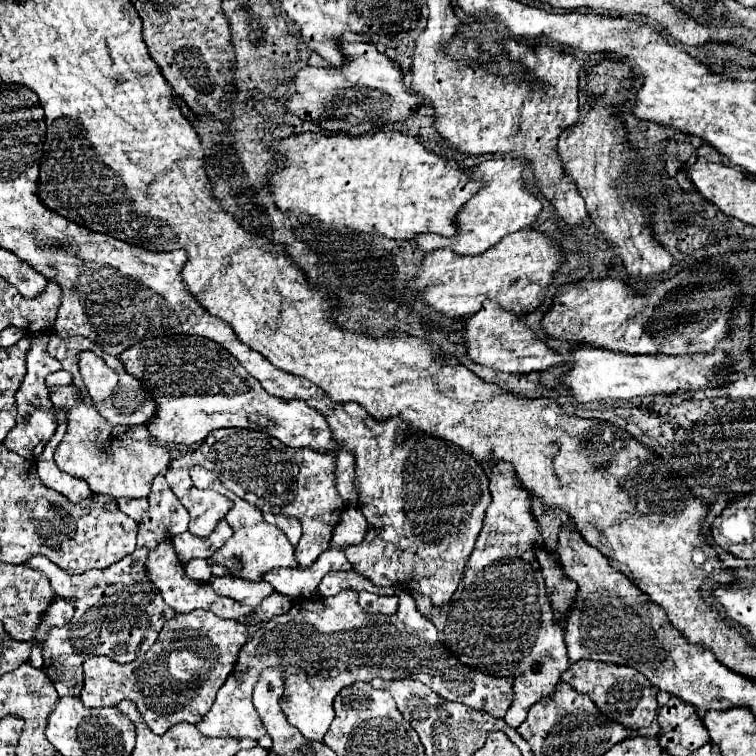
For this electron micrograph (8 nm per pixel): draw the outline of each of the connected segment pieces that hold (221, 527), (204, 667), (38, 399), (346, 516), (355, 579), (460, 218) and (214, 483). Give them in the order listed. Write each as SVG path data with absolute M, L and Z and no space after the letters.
M219 521L219 525L215 527L215 531L201 539L191 535L189 531L173 537L173 547L181 559L181 563L191 561L193 557L203 557L209 559L209 555L213 555L213 551L217 551L219 547L223 547L223 543L233 535L233 529L229 527L227 521Z
M191 611L187 615L175 615L163 625L155 645L145 655L137 657L133 663L119 665L109 657L89 657L83 663L85 687L81 693L81 701L85 707L117 707L115 703L129 699L137 705L139 713L155 735L163 735L169 727L181 721L197 725L201 717L211 709L217 689L221 689L225 679L231 675L237 663L237 655L247 641L249 631L245 625L231 619L219 619L211 611Z
M35 333L35 335L29 335L29 339L31 339L31 347L27 351L27 375L15 395L19 415L17 415L17 423L15 423L13 431L9 431L9 435L5 437L5 447L29 461L35 461L57 429L57 415L55 415L53 403L49 399L49 391L45 387L45 377L49 373L59 371L61 363L47 353L49 333Z
M347 507L341 513L341 521L333 531L331 547L347 547L361 543L367 533L367 519L359 507Z
M337 571L337 573L329 573L323 577L323 581L319 583L319 593L323 597L331 597L337 595L339 591L345 589L353 589L353 591L369 591L375 595L395 595L397 589L393 587L375 587L373 583L369 583L369 579L365 579L363 575L359 575L357 571Z
M499 157L485 161L471 169L471 175L483 183L479 193L469 199L469 203L457 215L457 235L439 237L439 235L421 235L415 237L417 245L427 253L441 247L451 247L459 255L479 255L489 247L497 245L505 235L529 227L541 213L541 201L527 189L525 179L521 177L523 163L513 157Z
M193 467L191 469L191 479L193 479L193 485L199 487L199 489L221 491L221 481L211 471L207 471L203 467Z

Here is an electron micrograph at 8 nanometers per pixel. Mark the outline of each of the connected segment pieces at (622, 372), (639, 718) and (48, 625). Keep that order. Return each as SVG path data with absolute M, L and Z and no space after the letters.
M579 347L573 353L573 367L563 383L573 391L579 403L599 399L633 399L643 395L675 395L707 387L723 387L731 383L731 361L727 351L701 351L693 355L627 355L619 351Z
M577 661L569 665L569 669L561 675L561 679L569 683L571 687L575 687L579 693L589 695L605 715L609 715L611 719L615 719L617 723L625 727L641 729L641 727L651 725L657 717L657 707L659 707L657 693L659 691L657 687L649 683L649 679L645 679L645 675L641 675L633 667L611 665L611 663L601 663L601 661Z
M57 597L57 599L49 605L49 609L43 613L41 623L39 623L39 627L37 627L37 635L33 637L33 641L43 643L45 637L47 637L47 633L49 633L53 627L63 627L71 617L73 617L73 605L71 605L69 601L65 601L65 599L61 599L61 597Z

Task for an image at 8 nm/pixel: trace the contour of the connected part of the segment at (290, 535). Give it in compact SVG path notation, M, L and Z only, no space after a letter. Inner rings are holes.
M267 513L267 515L263 515L263 517L265 517L267 523L277 525L277 527L287 535L287 539L289 539L293 545L299 543L299 537L301 537L301 523L299 523L299 519L287 517L287 515L273 515L273 513Z

